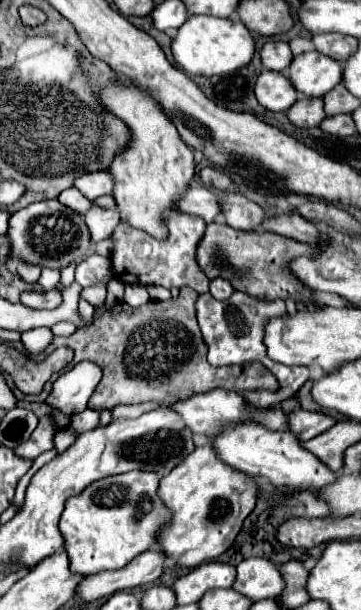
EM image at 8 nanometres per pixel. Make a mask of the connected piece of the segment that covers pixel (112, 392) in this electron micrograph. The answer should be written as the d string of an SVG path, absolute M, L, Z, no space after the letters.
M182 287L176 299L148 301L136 309L120 303L96 319L90 327L78 329L72 337L56 337L46 351L68 345L74 351L72 361L94 361L102 367L102 381L88 401L88 407L94 411L112 409L120 403L144 401L174 405L216 387L228 391L278 391L276 377L264 365L260 365L260 361L254 361L252 365L246 363L242 367L236 365L236 379L220 379L218 369L206 361L208 345L202 339L196 321L196 297L196 291Z

